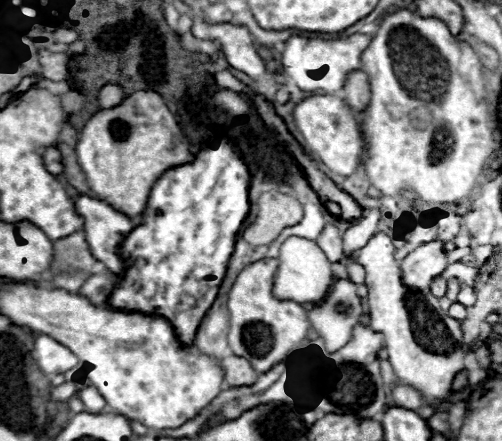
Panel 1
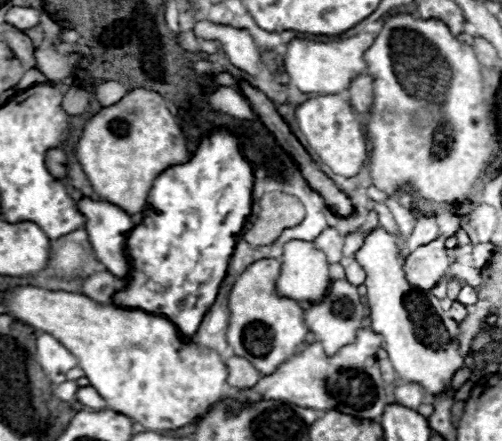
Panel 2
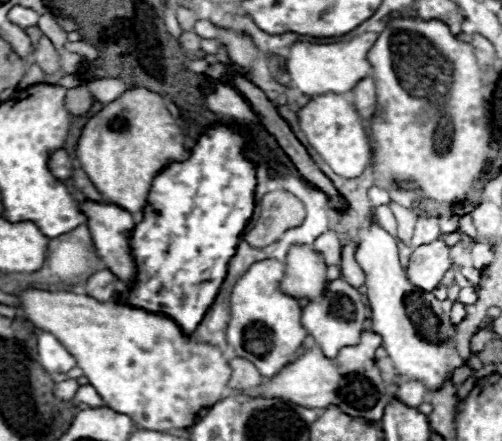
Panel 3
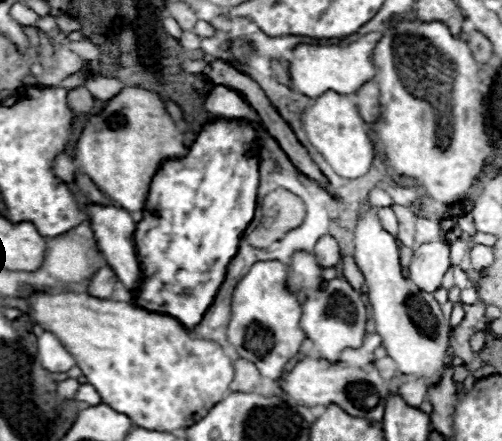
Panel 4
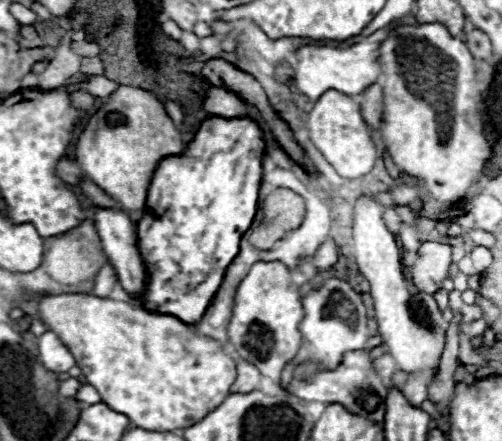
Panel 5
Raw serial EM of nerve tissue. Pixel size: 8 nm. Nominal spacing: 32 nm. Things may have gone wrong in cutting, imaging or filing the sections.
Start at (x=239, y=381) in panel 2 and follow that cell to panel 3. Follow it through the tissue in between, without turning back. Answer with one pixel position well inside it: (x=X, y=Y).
(x=244, y=377)

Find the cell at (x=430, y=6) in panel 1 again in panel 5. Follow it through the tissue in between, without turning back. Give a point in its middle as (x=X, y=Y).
(x=435, y=6)

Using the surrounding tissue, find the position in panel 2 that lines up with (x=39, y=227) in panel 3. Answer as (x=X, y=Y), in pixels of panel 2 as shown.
(x=39, y=227)

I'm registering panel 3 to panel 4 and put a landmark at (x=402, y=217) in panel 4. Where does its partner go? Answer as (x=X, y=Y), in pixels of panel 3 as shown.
(x=402, y=217)

